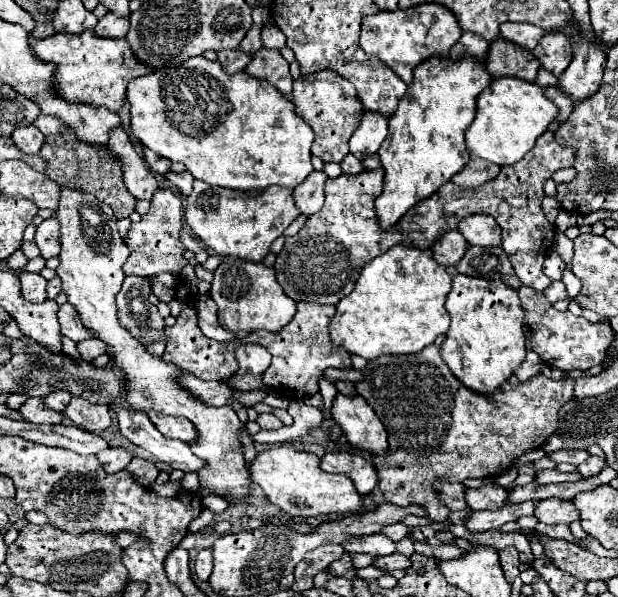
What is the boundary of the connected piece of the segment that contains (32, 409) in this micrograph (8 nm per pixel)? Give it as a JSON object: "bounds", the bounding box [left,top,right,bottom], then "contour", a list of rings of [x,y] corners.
{"bounds":[19,398,63,424],"contour":[[[29,398],[19,412],[23,414],[23,418],[27,422],[39,422],[39,424],[61,424],[63,414],[55,414],[55,410],[47,410],[47,406],[43,406],[41,398]]]}

